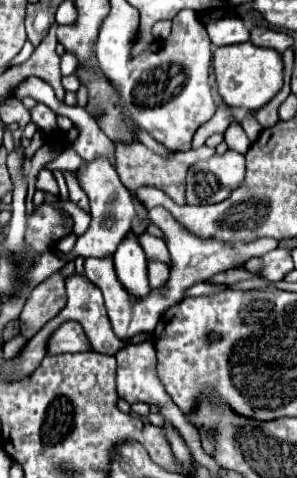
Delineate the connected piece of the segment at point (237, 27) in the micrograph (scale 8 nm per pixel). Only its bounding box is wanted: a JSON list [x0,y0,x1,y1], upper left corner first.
[206,16,250,46]

